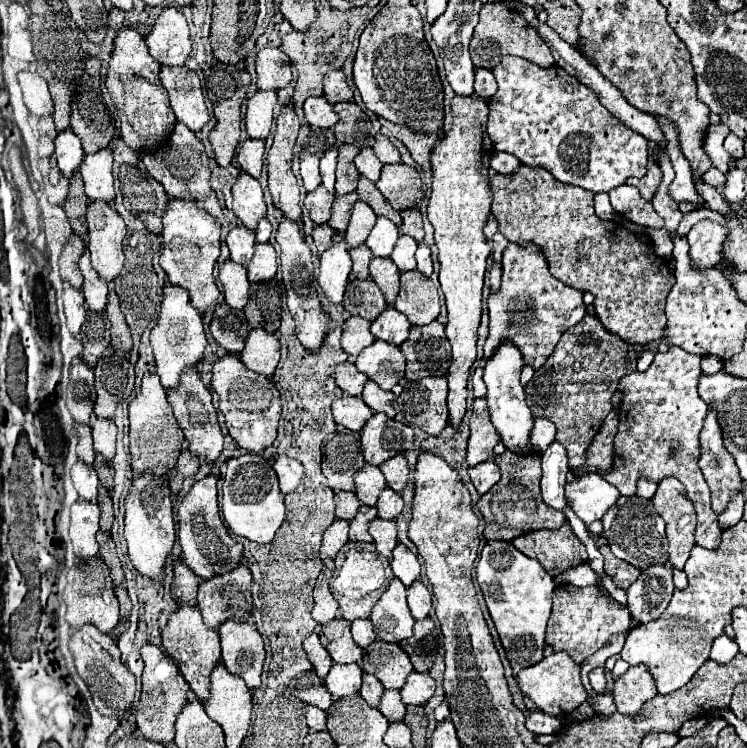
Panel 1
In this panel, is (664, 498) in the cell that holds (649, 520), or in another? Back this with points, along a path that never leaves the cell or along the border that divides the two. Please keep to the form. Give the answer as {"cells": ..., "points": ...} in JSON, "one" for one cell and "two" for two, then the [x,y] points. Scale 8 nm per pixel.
{"cells":"two","points":[[652,500],[653,505],[657,510],[657,513],[659,513],[661,519],[663,519],[663,521],[666,523],[666,536],[669,542],[669,565]]}

